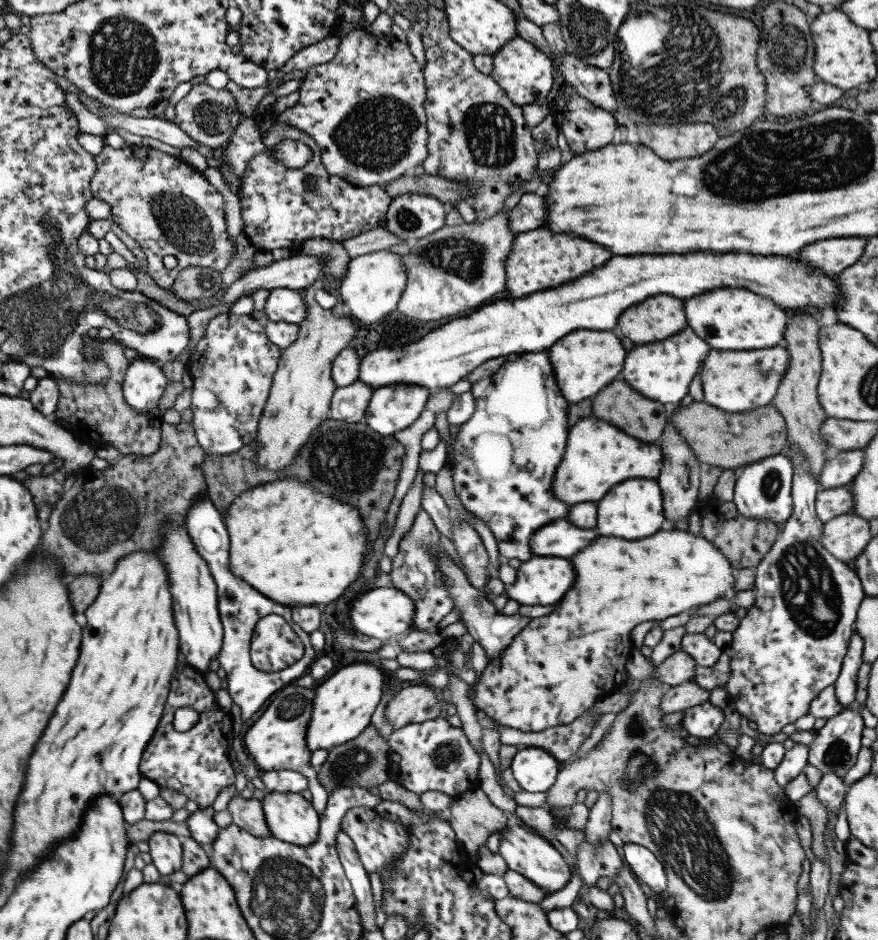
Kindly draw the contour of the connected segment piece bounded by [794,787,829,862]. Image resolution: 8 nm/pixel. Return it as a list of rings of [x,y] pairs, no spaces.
[[[814,787],[809,793],[794,802],[798,814],[802,814],[811,827],[810,849],[816,859],[825,861],[828,859],[827,848],[823,844],[823,832],[826,831],[826,823],[829,814],[824,806],[818,802]]]

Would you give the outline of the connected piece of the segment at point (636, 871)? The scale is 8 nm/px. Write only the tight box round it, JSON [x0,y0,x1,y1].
[621,843,666,894]

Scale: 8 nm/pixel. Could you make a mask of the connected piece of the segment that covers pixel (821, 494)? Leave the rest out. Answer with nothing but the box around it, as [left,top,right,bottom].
[814,483,852,524]

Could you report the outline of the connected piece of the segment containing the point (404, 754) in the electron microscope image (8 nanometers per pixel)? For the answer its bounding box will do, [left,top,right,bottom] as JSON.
[386,715,481,796]

